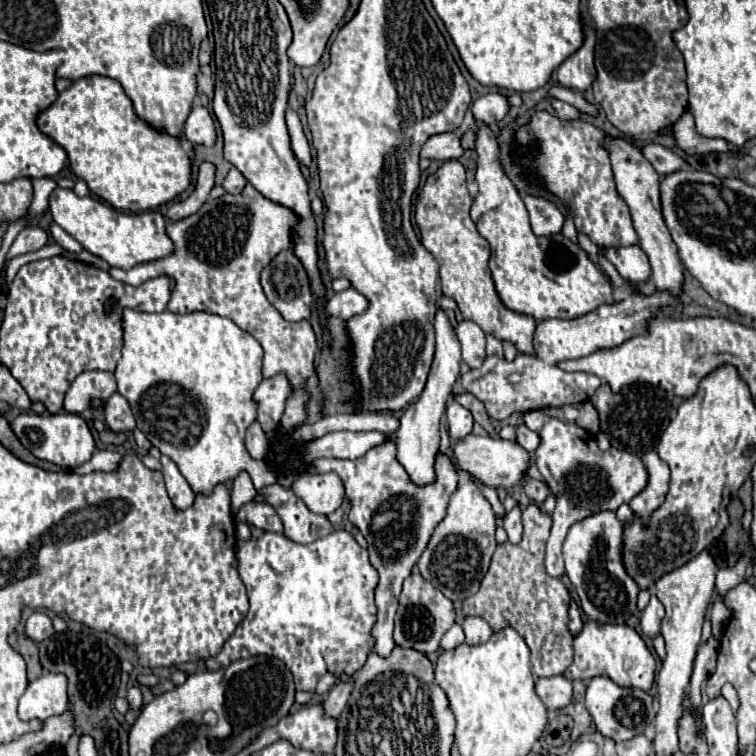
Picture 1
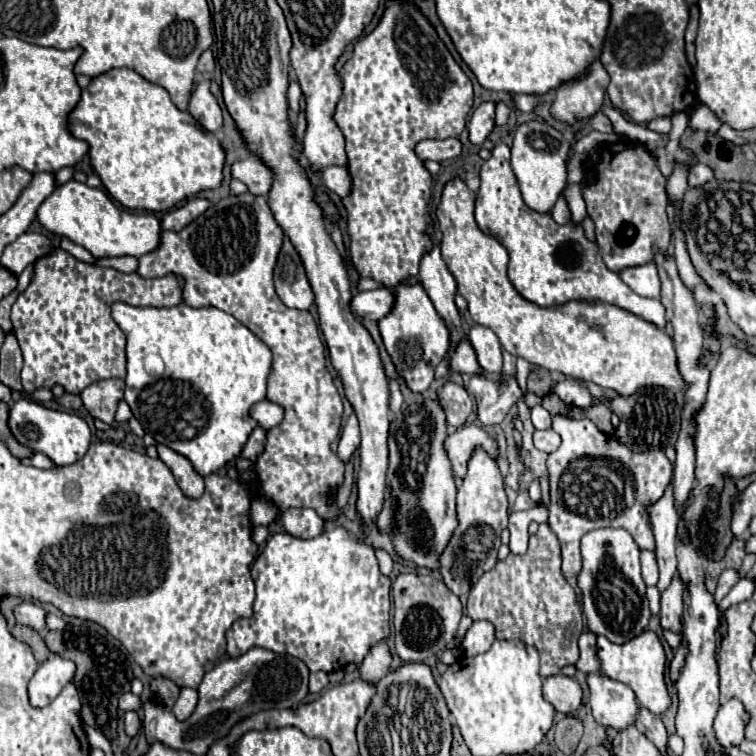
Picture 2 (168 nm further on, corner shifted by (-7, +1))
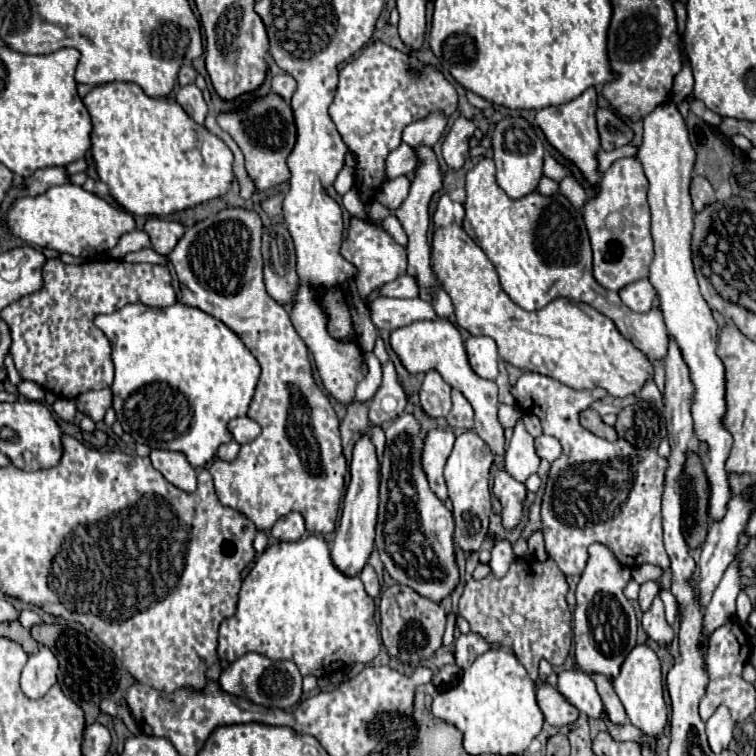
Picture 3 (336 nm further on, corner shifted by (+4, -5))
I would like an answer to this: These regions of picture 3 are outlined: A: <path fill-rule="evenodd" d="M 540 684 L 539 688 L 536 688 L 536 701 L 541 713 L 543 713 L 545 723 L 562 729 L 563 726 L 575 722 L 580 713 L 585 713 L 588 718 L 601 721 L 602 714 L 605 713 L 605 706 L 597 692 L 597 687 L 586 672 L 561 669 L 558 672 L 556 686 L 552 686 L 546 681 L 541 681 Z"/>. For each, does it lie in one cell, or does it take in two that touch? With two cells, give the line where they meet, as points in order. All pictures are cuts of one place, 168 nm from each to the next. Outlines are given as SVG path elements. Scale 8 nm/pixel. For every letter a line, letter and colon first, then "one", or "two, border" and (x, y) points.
A: two, border (556, 686), (557, 690), (580, 712)

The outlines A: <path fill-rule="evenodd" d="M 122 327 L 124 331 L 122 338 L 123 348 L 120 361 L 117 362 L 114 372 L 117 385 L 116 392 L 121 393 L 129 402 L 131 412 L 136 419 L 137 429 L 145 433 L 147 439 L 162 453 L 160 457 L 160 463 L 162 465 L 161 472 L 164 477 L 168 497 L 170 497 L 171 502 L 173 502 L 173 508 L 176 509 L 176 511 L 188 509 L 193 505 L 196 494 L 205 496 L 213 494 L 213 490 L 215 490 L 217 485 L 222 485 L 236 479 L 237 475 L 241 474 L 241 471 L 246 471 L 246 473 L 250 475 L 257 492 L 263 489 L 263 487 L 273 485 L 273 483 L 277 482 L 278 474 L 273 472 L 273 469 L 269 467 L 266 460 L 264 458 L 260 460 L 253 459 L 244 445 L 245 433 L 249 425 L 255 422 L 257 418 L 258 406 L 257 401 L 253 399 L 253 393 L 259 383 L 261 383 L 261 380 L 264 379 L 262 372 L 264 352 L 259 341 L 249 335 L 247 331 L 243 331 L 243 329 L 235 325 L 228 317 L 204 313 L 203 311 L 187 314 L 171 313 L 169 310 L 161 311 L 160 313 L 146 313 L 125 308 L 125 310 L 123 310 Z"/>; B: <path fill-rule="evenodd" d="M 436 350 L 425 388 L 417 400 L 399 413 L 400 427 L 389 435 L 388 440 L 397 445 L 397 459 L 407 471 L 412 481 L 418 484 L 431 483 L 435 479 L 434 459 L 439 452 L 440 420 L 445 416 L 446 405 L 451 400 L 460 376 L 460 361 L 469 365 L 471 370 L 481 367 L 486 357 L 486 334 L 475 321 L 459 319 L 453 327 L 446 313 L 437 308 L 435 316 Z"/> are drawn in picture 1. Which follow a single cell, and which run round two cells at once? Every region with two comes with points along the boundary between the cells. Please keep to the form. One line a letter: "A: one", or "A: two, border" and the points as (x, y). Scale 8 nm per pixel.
A: two, border (162, 455), (166, 454), (176, 464), (178, 470), (195, 494)
B: two, border (454, 327), (453, 333), (459, 344), (462, 359)

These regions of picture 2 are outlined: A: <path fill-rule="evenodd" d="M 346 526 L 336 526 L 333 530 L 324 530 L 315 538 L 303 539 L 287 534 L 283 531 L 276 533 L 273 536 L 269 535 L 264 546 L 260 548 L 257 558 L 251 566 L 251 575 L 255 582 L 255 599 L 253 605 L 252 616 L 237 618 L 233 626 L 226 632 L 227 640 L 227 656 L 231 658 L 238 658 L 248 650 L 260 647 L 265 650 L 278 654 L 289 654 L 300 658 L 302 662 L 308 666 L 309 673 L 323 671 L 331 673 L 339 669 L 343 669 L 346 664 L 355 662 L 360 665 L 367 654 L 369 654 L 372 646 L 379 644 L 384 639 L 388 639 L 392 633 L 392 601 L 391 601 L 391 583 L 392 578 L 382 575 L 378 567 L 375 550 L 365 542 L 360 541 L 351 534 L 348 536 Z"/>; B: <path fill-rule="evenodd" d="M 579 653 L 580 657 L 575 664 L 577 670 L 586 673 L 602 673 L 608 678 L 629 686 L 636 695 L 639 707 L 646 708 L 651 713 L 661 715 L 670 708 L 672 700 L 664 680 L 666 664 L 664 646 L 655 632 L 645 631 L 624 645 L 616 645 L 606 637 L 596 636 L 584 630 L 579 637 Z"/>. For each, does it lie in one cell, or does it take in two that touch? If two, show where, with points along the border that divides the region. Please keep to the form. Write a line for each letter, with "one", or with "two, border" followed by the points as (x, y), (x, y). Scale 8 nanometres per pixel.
A: one
B: two, border (597, 636), (596, 655), (601, 672)

